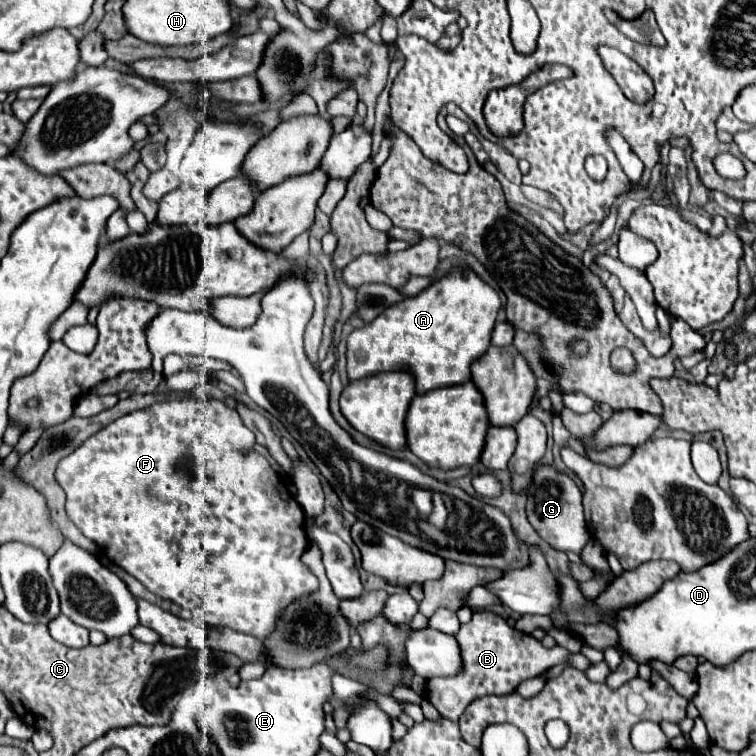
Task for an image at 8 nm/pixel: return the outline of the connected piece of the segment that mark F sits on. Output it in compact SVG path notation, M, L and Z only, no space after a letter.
M171 400L171 402L159 402L149 410L135 410L131 414L125 414L93 434L89 440L83 442L79 450L69 454L65 460L59 462L55 478L63 486L67 494L67 516L71 522L95 544L99 544L101 552L117 566L127 570L131 576L135 576L149 592L155 596L169 600L181 608L187 608L193 612L193 618L199 618L211 626L231 626L239 632L247 632L255 638L265 638L273 632L275 622L285 606L289 606L295 598L307 596L317 590L317 578L311 574L311 570L299 560L301 554L307 550L307 534L303 528L303 510L287 490L287 486L279 480L277 472L271 476L269 462L255 454L251 448L255 444L253 432L241 422L237 410L231 410L225 402L219 400Z

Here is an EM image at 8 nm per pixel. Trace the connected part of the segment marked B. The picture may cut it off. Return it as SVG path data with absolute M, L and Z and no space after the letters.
M491 610L475 612L471 622L461 624L459 632L453 638L459 642L463 668L455 676L427 680L425 692L427 692L427 700L439 710L439 714L455 722L475 698L485 694L507 696L515 692L523 680L545 674L549 668L563 664L569 656L569 652L561 646L549 650L533 636L511 628L499 614Z

